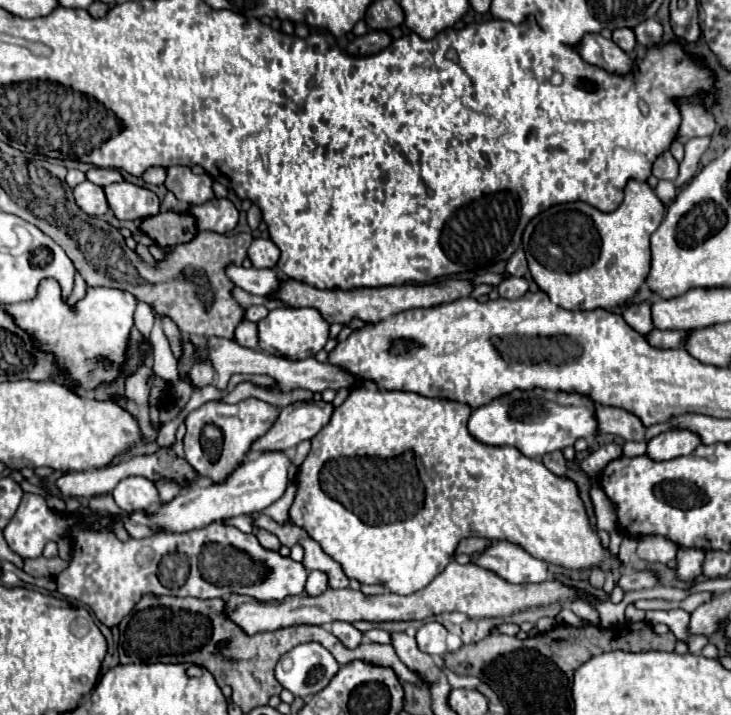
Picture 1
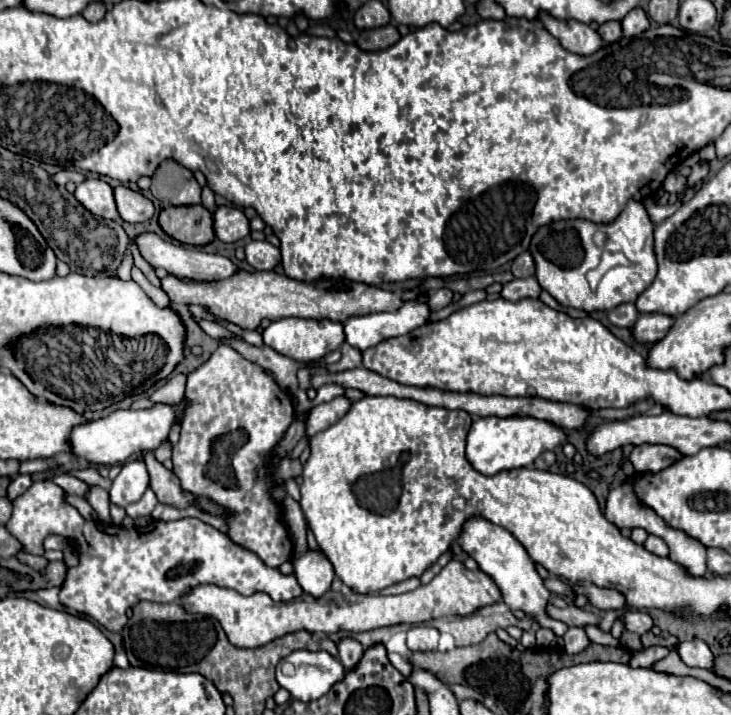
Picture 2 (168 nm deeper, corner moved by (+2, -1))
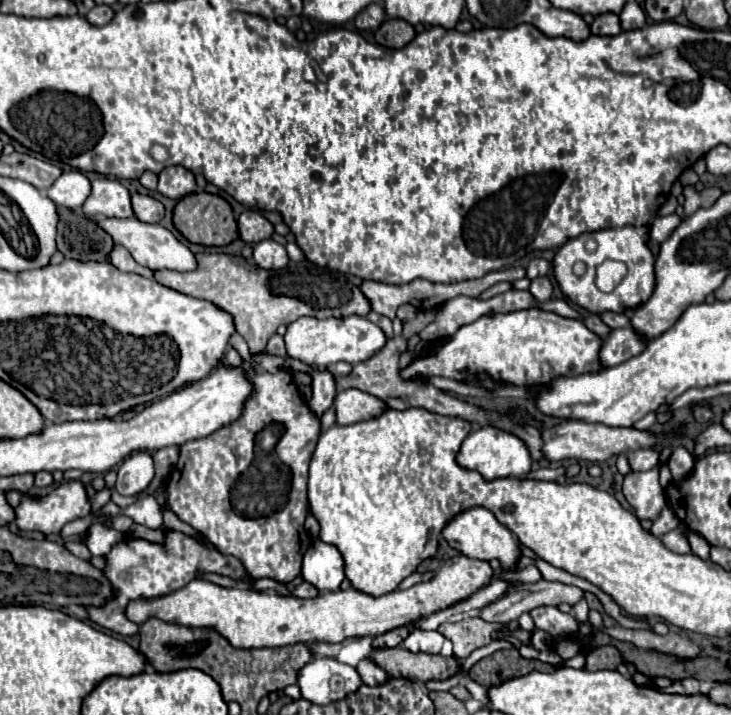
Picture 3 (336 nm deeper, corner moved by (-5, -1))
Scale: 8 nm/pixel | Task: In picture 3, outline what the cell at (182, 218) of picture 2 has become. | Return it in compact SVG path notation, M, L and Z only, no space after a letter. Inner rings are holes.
M206 191L194 193L194 195L186 195L184 199L178 201L178 205L174 207L172 213L172 221L174 227L190 241L190 243L198 243L198 245L228 245L234 239L238 239L238 231L236 231L236 219L232 215L232 207L218 195L210 195Z

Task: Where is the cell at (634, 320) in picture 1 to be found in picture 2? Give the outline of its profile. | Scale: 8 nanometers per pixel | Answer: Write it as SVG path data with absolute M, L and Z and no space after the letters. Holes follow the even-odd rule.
M633 303L619 305L619 307L615 307L615 309L611 309L607 313L607 319L613 325L617 325L617 327L633 327L633 323L637 321L637 317L639 317L639 313L637 313L637 309L635 309Z

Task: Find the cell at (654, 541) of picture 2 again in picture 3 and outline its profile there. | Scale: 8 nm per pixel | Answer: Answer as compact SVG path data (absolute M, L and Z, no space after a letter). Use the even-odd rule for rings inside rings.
M680 525L678 529L666 533L666 535L662 537L662 543L664 543L670 551L674 551L674 553L690 553L690 545L688 545L688 541L686 541L686 533L688 533L688 527L686 527L686 525Z

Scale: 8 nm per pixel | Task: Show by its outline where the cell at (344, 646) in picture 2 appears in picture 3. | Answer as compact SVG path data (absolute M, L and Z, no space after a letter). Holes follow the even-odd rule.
M362 659L358 665L356 665L356 671L358 671L358 675L362 677L362 681L366 683L366 685L382 685L384 681L386 681L386 671L382 671L372 659Z

